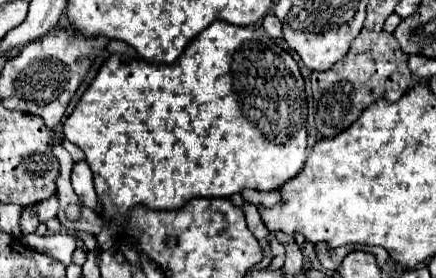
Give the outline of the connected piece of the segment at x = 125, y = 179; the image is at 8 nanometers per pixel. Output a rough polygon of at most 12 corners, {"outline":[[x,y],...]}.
{"outline":[[213,23],[173,65],[103,61],[63,125],[105,207],[273,191],[305,81]]}

